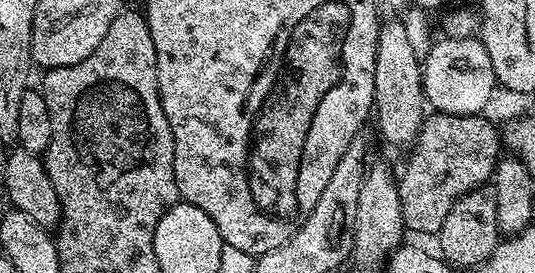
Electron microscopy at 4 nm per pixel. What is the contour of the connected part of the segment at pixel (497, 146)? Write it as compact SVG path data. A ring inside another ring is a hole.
M431 113L424 118L423 127L410 148L411 156L407 159L407 168L403 176L398 176L399 196L401 197L401 217L403 226L408 232L416 231L419 235L438 236L449 209L459 196L472 187L482 187L495 174L495 165L501 158L501 135L489 120L477 115L440 115Z

